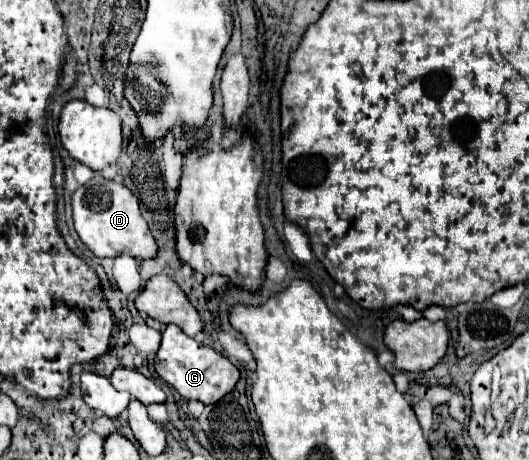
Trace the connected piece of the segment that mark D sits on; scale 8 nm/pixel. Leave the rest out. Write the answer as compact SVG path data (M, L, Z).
M96 175L88 183L80 185L72 193L72 219L78 237L96 257L116 257L120 253L128 253L132 257L150 259L158 251L148 223L140 213L140 203L124 183Z

